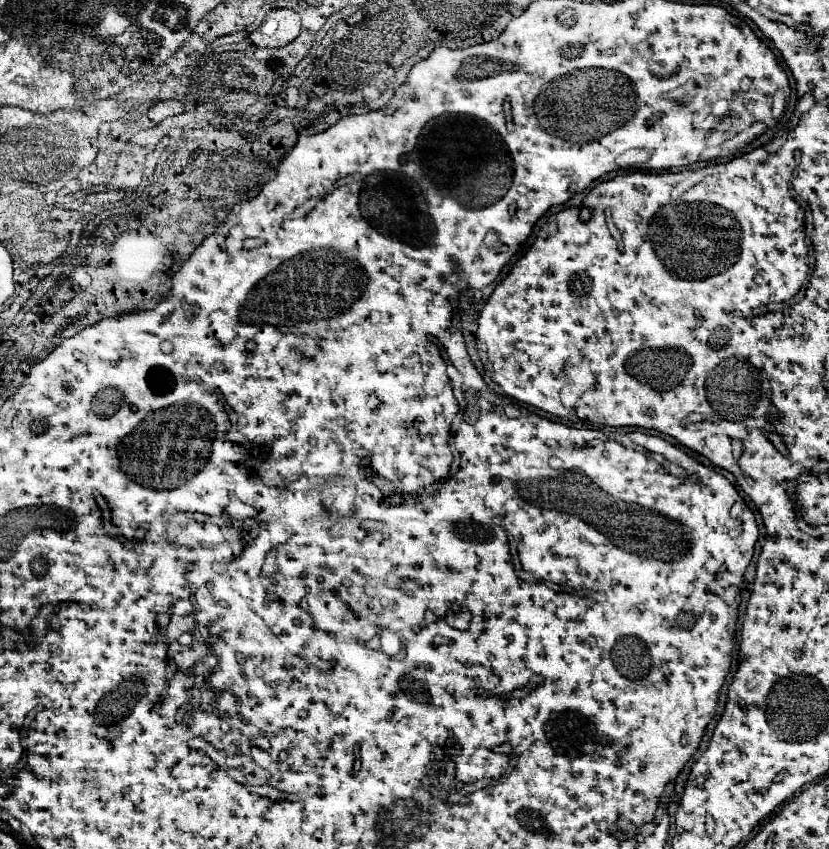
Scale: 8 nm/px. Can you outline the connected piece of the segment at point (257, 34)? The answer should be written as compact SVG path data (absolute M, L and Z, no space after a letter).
M271 9L263 23L249 35L257 47L285 47L301 31L301 17L293 9Z

